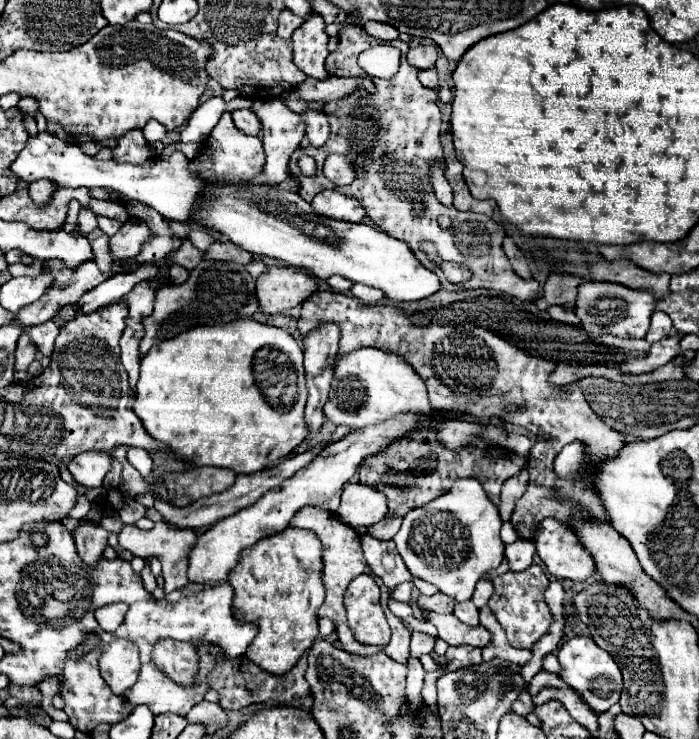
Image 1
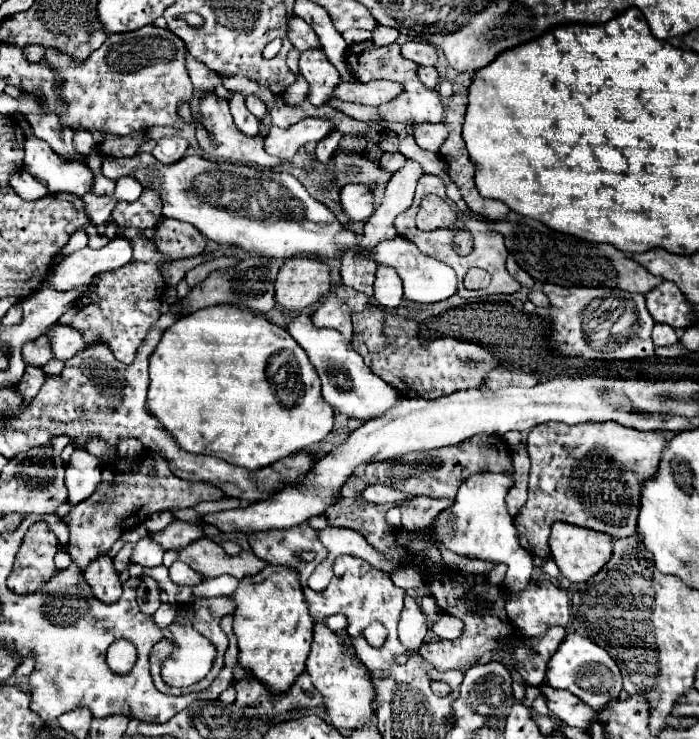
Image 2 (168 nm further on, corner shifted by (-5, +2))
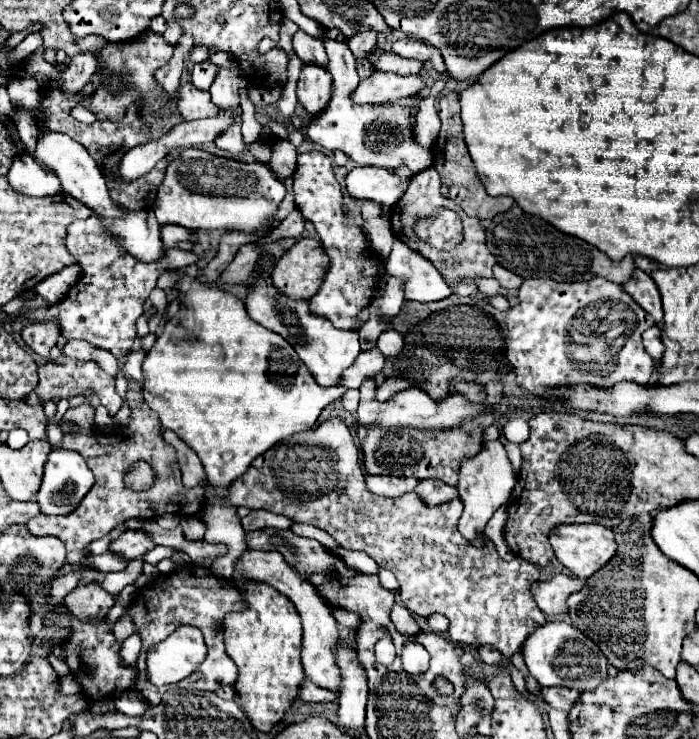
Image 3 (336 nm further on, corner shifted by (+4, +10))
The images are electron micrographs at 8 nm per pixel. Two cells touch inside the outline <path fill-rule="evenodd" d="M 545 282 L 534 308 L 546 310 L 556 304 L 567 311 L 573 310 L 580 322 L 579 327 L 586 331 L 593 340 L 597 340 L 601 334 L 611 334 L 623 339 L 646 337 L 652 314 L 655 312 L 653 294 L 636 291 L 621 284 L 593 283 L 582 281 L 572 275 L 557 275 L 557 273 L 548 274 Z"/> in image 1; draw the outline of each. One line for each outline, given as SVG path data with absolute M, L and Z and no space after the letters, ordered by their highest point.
M557 273L548 274L548 277L542 286L542 292L537 297L534 308L546 310L551 305L558 305L565 310L572 310L575 305L577 289L580 287L582 279L577 279L572 275L557 275Z
M583 281L577 289L572 310L580 322L579 327L593 340L597 340L601 334L611 334L623 339L642 339L646 337L655 312L655 297L649 292L636 291L621 284Z

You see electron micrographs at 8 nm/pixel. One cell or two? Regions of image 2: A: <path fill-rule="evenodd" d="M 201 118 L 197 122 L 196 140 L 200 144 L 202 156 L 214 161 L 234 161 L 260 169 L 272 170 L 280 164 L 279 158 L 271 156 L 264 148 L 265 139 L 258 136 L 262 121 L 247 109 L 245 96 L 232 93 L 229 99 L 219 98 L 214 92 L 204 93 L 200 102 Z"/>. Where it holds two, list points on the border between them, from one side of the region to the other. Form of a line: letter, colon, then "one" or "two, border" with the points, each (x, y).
A: two, border (228, 99), (227, 103), (233, 123), (243, 133), (250, 136), (257, 135)

